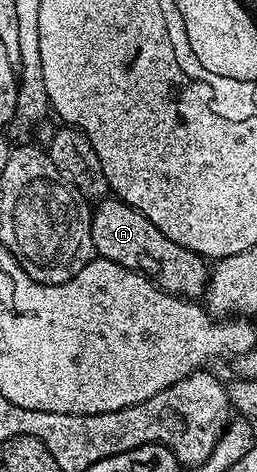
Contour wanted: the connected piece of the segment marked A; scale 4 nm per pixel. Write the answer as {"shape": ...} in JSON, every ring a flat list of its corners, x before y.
{"shape":[[106,196,96,203,91,220,91,240,94,251,100,257,111,260,115,264,123,264,123,268,138,270,145,277,150,278,159,289,169,294,197,300,206,293,211,273,210,263,200,254,183,248,183,244,175,244,175,240,167,240,167,236,163,236,163,232,159,232,159,228,155,228,155,224,147,220,147,216,143,216,134,206,128,206,116,196]]}

